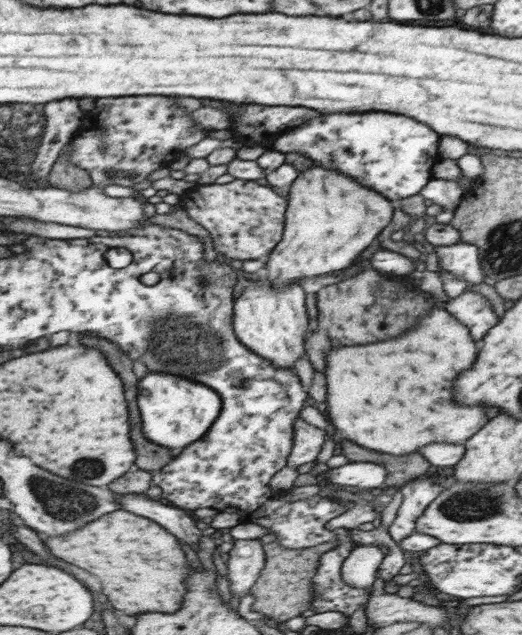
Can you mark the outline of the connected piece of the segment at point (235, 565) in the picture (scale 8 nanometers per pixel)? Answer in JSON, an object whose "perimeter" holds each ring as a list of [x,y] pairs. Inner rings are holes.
{"perimeter":[[[247,539],[247,540],[236,540],[233,543],[233,548],[227,552],[228,561],[228,581],[230,581],[230,590],[232,596],[238,596],[240,599],[250,593],[254,583],[258,580],[260,572],[266,564],[266,555],[263,550],[263,544],[259,539]]]}

